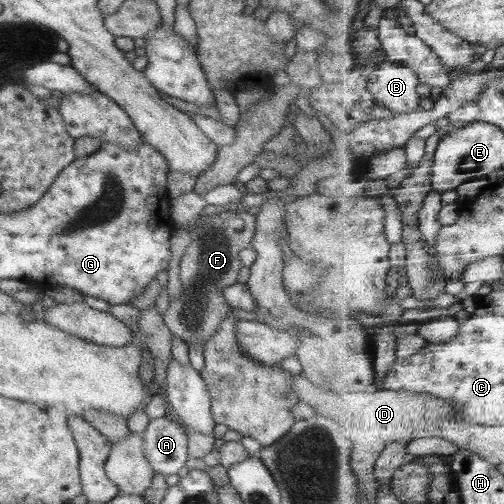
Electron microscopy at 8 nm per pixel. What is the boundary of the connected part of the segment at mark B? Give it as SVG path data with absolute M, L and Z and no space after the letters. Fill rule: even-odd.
M383 61L369 75L368 88L382 113L398 115L423 108L418 73L409 65Z

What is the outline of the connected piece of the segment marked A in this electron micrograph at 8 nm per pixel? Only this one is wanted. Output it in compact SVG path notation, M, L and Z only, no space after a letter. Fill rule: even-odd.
M163 414L151 416L142 433L143 455L155 473L177 474L185 466L188 433Z

